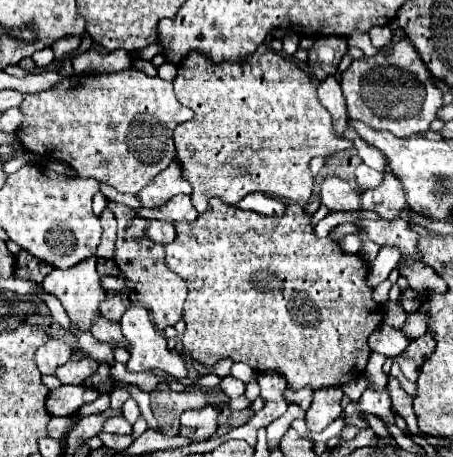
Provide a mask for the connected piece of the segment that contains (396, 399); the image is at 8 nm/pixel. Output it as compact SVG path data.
M389 378L387 390L389 390L389 394L391 394L393 408L397 408L397 412L401 414L401 418L407 422L407 428L409 428L413 434L419 434L417 418L415 418L415 412L413 412L413 398L411 398L409 394L405 394L405 390L399 386L399 382L397 382L395 378Z

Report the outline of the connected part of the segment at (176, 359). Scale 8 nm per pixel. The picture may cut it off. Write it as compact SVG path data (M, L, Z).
M129 306L127 312L121 318L121 328L123 328L123 336L129 342L129 352L131 358L127 362L127 368L131 372L147 372L147 370L163 370L165 374L169 374L175 380L183 380L189 376L189 370L185 366L185 360L181 358L181 354L177 350L169 350L167 338L163 334L157 332L157 328L151 324L149 312L145 308L139 306Z

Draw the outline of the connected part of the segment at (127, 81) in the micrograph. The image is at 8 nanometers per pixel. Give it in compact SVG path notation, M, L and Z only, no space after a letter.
M135 68L97 76L67 76L49 90L25 94L19 108L23 112L23 122L17 128L17 138L27 152L61 160L69 164L79 178L95 178L109 184L117 192L133 194L145 188L161 170L173 162L173 130L177 124L193 118L193 112L175 98L171 82L151 78Z

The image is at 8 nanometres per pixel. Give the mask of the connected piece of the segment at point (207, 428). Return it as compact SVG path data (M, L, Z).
M213 406L183 412L181 414L181 436L193 438L193 440L211 438L219 428L217 416L219 416L219 412Z

